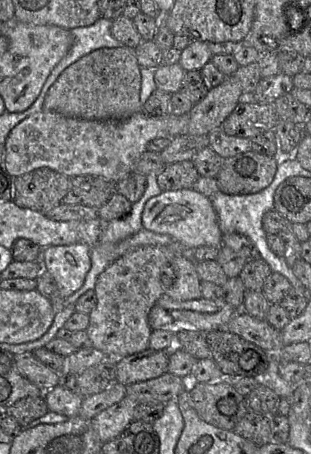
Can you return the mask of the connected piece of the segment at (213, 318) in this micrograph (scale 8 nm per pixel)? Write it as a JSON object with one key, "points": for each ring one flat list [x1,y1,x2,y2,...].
{"points":[[163,294,158,300,157,300,157,305,163,307,166,311,168,311,170,313,170,315,174,318,175,321,175,327,191,327,191,328,195,328,198,329,200,331,203,332,209,332,211,330,215,330,215,329,219,329,219,328,226,328,226,325,228,324,228,322,233,318,233,316,236,314,236,312,238,310,242,310,241,309,236,309,234,307,232,307,229,303,227,303,225,300,223,299,206,299,204,297,199,298,199,299,194,299,194,300,186,300,186,301,180,301,180,300,176,300,171,298,170,296,168,296,167,294]]}

